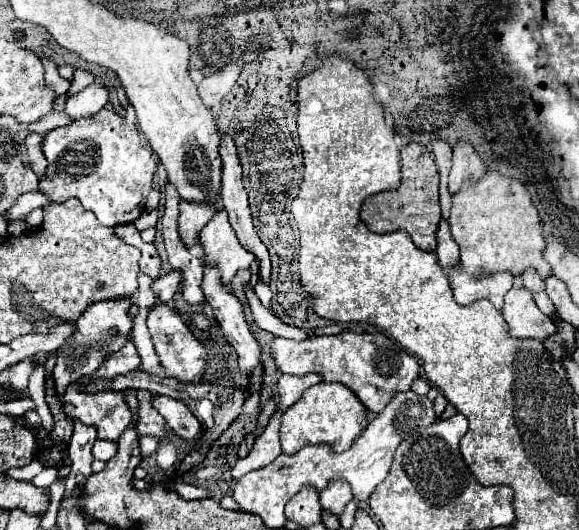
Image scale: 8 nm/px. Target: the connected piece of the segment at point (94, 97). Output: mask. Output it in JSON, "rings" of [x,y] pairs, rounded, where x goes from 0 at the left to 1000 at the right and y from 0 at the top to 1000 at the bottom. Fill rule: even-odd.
{"rings":[[[171,155],[150,162],[147,170],[140,170],[130,181],[119,181],[112,192],[112,215],[123,226],[133,226],[140,219],[157,219],[168,215],[178,200],[185,200],[188,192],[188,174],[181,162],[174,162]]]}

